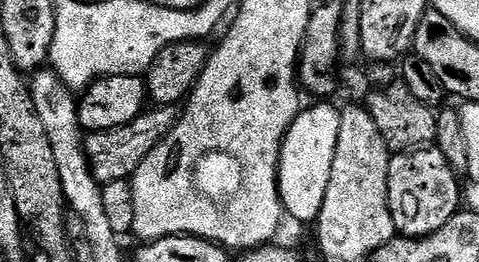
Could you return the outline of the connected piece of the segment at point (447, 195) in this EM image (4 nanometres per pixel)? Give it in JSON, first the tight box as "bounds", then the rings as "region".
{"bounds":[387,146,462,238],"region":[[[436,146],[396,153],[387,170],[387,198],[398,233],[405,238],[420,238],[443,230],[462,207],[461,184],[457,180],[458,172]]]}

